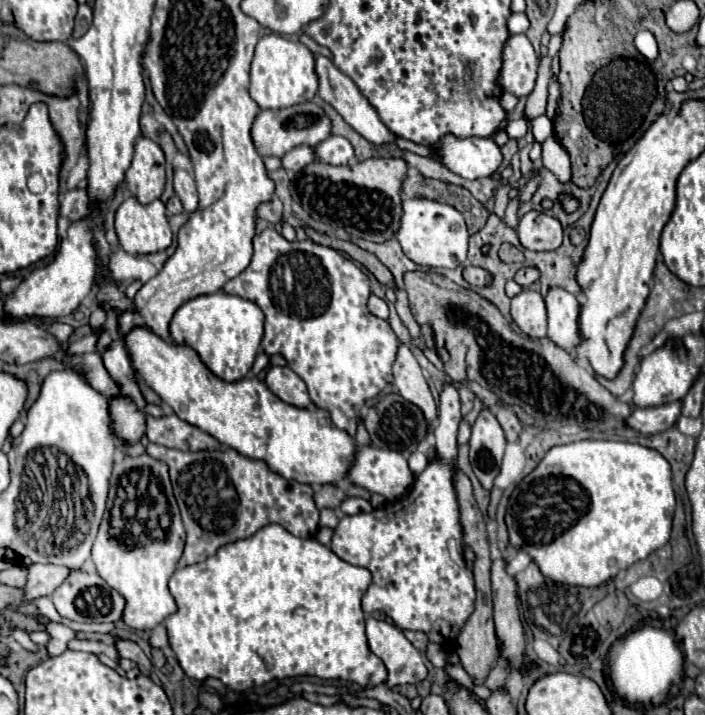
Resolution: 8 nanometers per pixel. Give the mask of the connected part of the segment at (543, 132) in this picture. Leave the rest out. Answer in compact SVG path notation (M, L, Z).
M546 115L532 119L532 131L534 131L536 143L544 143L552 135L552 121Z

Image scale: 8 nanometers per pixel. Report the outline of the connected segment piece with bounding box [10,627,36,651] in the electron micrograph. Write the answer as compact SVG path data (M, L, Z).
M14 627L10 635L12 635L12 637L14 637L14 639L24 647L24 649L28 649L28 651L36 651L36 645L30 641L30 637L28 637L26 631L20 631L18 627Z

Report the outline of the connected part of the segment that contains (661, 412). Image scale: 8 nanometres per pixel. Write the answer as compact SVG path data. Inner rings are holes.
M678 401L658 405L658 407L646 407L646 409L634 407L632 413L624 419L624 425L642 435L656 435L656 433L662 433L664 429L672 427L678 421L680 409L682 409L682 405Z

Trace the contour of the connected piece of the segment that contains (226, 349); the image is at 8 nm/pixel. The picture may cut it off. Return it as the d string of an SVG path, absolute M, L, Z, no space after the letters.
M224 291L212 295L200 295L186 301L170 321L172 341L188 345L198 351L204 365L222 381L238 381L248 375L258 353L258 345L264 333L264 313L256 303L228 295Z

